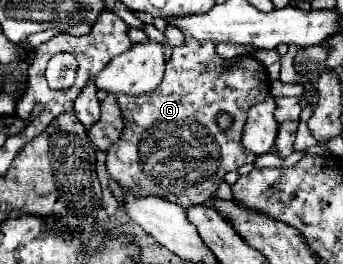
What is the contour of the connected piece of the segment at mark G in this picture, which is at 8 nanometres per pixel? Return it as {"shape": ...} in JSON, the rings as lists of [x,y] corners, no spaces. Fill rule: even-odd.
{"shape":[[[185,38],[183,46],[173,48],[171,58],[167,60],[165,76],[153,92],[139,96],[117,96],[125,128],[121,130],[119,142],[115,142],[107,150],[107,170],[121,188],[129,188],[137,192],[137,196],[157,194],[183,208],[205,204],[215,196],[215,190],[223,182],[227,172],[255,162],[257,154],[251,154],[243,148],[241,136],[247,120],[247,110],[253,104],[265,100],[265,96],[269,96],[269,78],[265,66],[257,58],[237,56],[225,60],[215,52],[215,44],[211,40],[199,42],[195,38]],[[219,114],[229,114],[233,118],[233,124],[227,130],[221,130],[217,126]]]}

